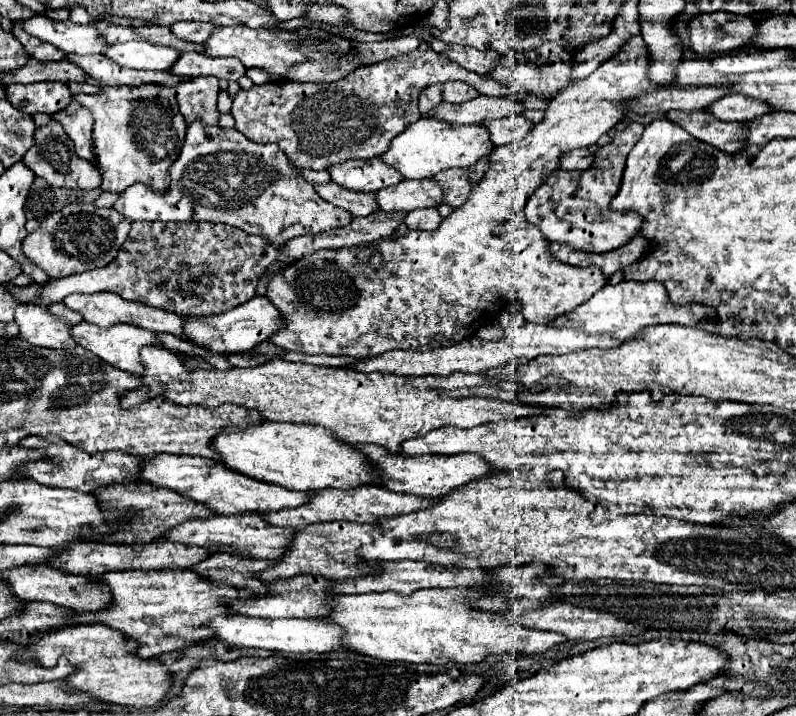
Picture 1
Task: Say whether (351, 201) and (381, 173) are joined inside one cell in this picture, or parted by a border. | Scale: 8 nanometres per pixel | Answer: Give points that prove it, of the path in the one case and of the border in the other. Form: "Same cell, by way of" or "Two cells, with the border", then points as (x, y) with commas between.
Two cells, with the border (331, 181), (336, 182), (337, 184), (339, 184), (339, 186), (342, 186), (343, 188), (347, 188), (347, 190), (364, 193), (375, 193)

